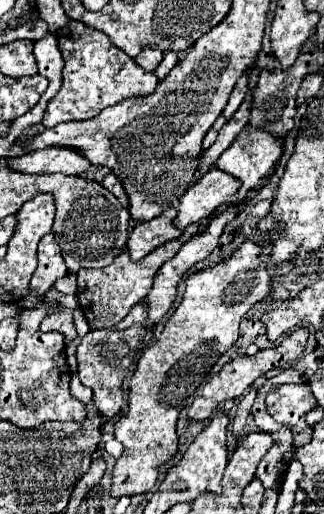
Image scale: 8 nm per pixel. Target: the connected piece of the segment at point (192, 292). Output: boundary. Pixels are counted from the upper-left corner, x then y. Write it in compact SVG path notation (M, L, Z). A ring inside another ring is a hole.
M248 239L226 261L196 271L186 279L178 309L168 319L160 341L140 357L138 369L130 379L128 413L120 417L114 433L116 439L122 441L124 453L114 465L112 497L150 491L158 481L162 465L176 455L176 421L182 407L206 379L218 357L236 343L242 315L272 293L272 275L260 261L262 253L264 245Z

